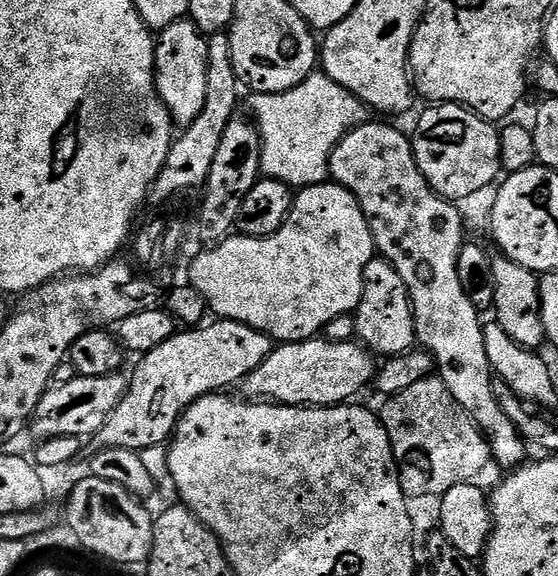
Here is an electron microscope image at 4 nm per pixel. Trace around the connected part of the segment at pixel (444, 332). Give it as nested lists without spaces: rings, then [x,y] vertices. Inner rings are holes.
[[[375,119],[352,129],[340,140],[330,155],[328,171],[335,184],[341,185],[350,191],[350,195],[354,195],[354,199],[358,199],[372,232],[373,246],[379,256],[392,262],[398,275],[402,275],[402,283],[406,283],[414,311],[417,342],[432,356],[435,372],[440,381],[446,383],[446,391],[454,395],[456,402],[476,420],[476,426],[488,438],[493,462],[497,466],[500,464],[504,471],[520,468],[525,464],[527,457],[524,456],[530,449],[514,423],[510,423],[510,415],[506,415],[506,411],[498,407],[498,399],[494,399],[494,370],[486,355],[484,325],[480,321],[482,313],[474,307],[474,303],[470,303],[470,299],[466,299],[466,291],[462,291],[462,283],[458,279],[458,255],[466,244],[464,217],[456,210],[459,208],[453,202],[439,197],[428,186],[415,161],[409,134],[404,134],[392,125],[379,125]]]

